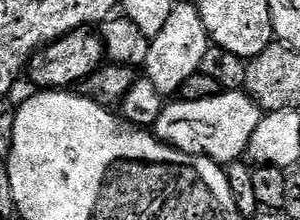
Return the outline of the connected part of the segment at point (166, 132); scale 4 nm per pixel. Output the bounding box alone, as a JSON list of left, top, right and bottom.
[153,91,264,166]

